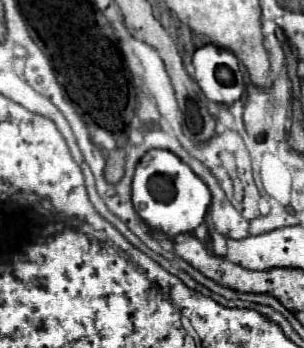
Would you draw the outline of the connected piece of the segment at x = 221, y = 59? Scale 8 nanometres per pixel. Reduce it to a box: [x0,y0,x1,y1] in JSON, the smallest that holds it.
[194,45,246,105]

